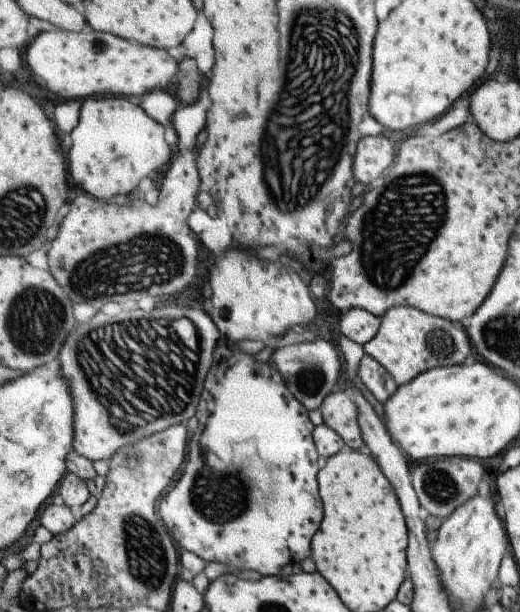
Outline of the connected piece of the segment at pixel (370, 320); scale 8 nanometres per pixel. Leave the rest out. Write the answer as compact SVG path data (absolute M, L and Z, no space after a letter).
M352 308L341 316L339 331L348 339L367 344L380 331L380 318L364 308Z

